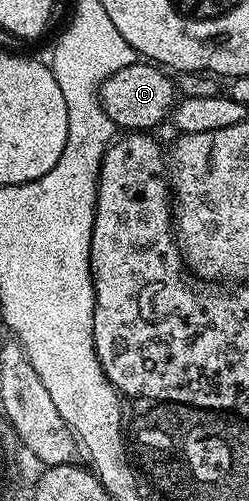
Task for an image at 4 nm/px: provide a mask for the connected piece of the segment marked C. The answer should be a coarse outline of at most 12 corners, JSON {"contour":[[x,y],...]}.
{"contour":[[154,62],[117,70],[99,98],[119,130],[155,130],[177,84]]}

